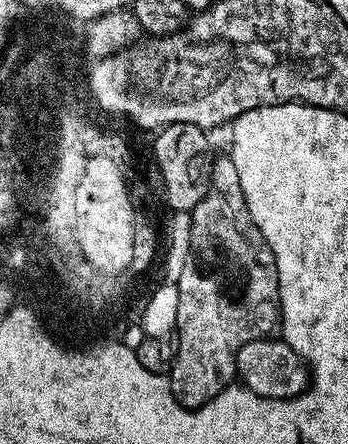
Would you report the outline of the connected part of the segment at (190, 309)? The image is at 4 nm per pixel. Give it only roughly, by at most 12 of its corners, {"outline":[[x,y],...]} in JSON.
{"outline":[[229,156],[191,209],[171,396],[204,406],[281,322]]}

